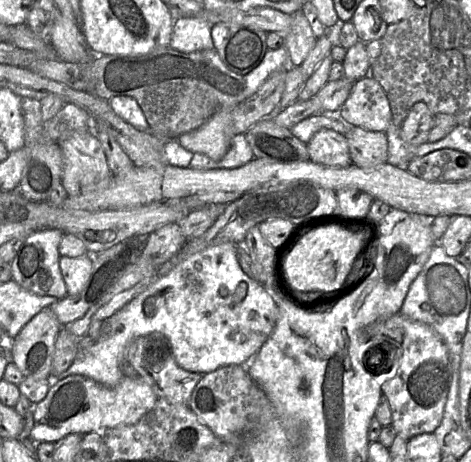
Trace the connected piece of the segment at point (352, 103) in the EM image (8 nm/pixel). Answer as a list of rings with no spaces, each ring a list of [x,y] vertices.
[[[371,75],[354,83],[338,116],[350,125],[369,131],[386,132],[392,123],[388,97]]]

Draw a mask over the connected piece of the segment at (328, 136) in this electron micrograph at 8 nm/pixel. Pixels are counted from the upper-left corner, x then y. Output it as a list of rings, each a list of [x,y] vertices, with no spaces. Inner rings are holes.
[[[321,129],[307,143],[309,160],[330,167],[352,164],[349,145],[344,134],[332,129]]]

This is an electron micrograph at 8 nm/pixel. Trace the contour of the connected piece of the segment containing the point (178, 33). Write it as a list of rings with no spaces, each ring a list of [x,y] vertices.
[[[200,16],[175,17],[170,46],[181,52],[214,49],[211,27]]]

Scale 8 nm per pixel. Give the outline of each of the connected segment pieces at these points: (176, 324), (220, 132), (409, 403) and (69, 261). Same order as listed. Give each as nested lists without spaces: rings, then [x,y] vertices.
[[[231,242],[221,243],[179,260],[168,273],[160,276],[117,312],[116,332],[104,339],[95,340],[92,346],[76,357],[66,371],[57,376],[49,376],[50,387],[72,374],[89,377],[109,387],[118,385],[126,377],[121,362],[125,359],[128,345],[135,338],[151,333],[167,337],[178,365],[191,372],[207,374],[223,366],[248,364],[272,334],[279,310],[264,287],[242,270],[237,260],[236,245]]]
[[[233,108],[217,111],[200,127],[180,135],[176,140],[192,153],[202,153],[213,160],[220,160],[227,153],[231,139]]]
[[[400,312],[368,326],[365,334],[369,338],[392,336],[393,344],[387,345],[384,362],[390,368],[389,379],[382,383],[381,390],[389,400],[391,425],[396,433],[405,439],[433,433],[442,421],[452,380],[448,350],[442,339],[431,326]]]
[[[90,253],[79,257],[60,257],[60,269],[67,286],[68,295],[79,294],[92,273],[93,255]]]

